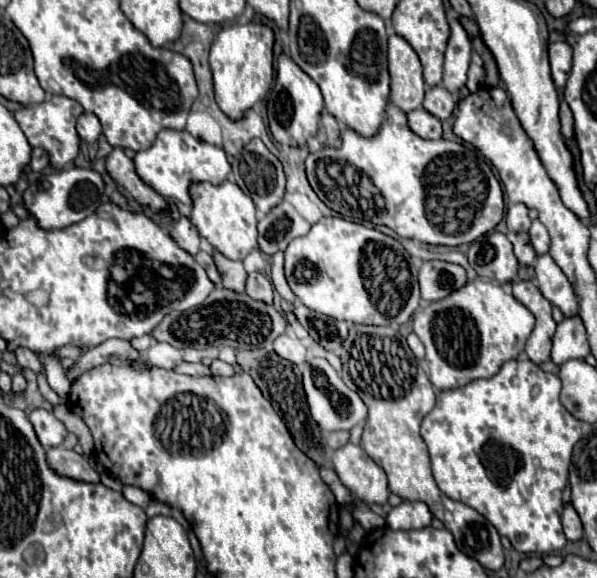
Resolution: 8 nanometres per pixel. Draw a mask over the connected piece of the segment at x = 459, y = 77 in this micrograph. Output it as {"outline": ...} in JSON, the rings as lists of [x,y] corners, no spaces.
{"outline":[[[458,19],[450,23],[450,29],[450,40],[448,40],[446,56],[444,56],[442,84],[448,92],[456,94],[466,84],[466,72],[470,66],[472,44]]]}

